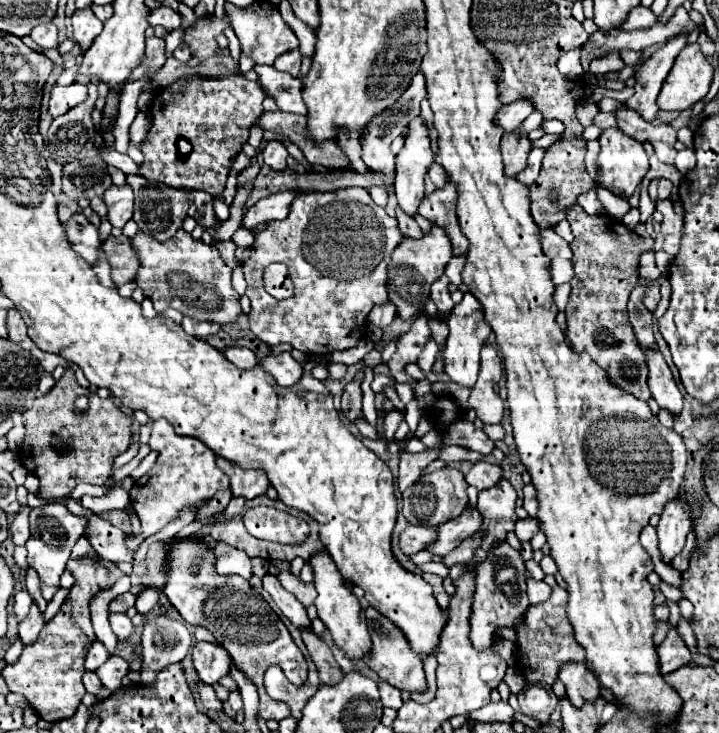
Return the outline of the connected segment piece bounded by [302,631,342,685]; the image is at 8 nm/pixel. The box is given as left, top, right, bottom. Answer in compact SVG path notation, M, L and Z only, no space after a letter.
M302 631L302 641L318 669L322 685L336 685L342 681L342 671L330 651L330 647L312 631Z

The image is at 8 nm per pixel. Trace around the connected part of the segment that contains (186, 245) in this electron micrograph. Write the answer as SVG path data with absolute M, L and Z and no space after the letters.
M182 229L168 241L160 243L150 235L138 233L132 239L132 247L138 253L142 263L136 283L144 291L148 299L152 299L156 313L166 309L178 309L182 315L190 315L200 321L214 323L232 323L242 313L240 295L232 287L232 267L228 267L216 245L204 245L202 241L194 241L192 235Z

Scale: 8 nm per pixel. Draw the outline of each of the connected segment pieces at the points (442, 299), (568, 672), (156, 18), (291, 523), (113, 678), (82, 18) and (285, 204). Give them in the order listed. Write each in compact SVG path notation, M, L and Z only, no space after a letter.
M440 277L434 285L432 285L432 299L436 305L446 305L446 311L450 311L454 307L452 299L450 299L450 291L448 291L448 277Z
M564 663L558 679L564 683L568 701L574 707L582 707L586 701L594 703L600 697L600 685L592 675L588 675L588 667L584 667L584 663Z
M158 7L154 9L150 15L148 15L148 23L150 27L156 27L156 25L162 25L166 31L174 31L180 27L180 15L176 11L172 11L170 7Z
M252 507L243 515L243 522L250 535L257 539L284 545L298 545L310 535L304 519L274 507Z
M110 657L104 665L96 669L96 675L100 677L102 685L106 685L110 691L118 689L118 683L122 677L126 677L126 673L128 673L128 661L124 661L122 657Z
M92 9L76 11L72 15L72 25L74 25L74 39L82 47L82 51L88 51L92 41L102 31L102 21L92 13Z
M282 191L282 193L266 197L266 199L260 199L254 207L250 207L250 211L246 211L246 215L242 219L242 227L254 229L258 223L286 219L296 195L298 195L298 191Z

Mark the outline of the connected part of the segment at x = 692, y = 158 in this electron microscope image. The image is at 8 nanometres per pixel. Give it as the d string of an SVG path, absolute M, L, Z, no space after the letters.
M682 149L678 151L678 157L676 157L676 167L680 173L688 173L692 171L696 165L696 155L694 155L694 149Z

